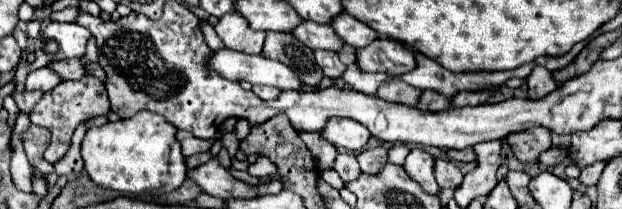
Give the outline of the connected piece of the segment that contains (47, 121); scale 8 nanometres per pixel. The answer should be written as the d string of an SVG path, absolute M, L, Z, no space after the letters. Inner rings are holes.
M86 75L78 81L62 81L58 87L54 87L54 91L44 93L44 97L30 111L30 121L34 125L46 127L52 133L52 141L50 141L48 149L44 151L44 159L48 163L56 163L58 159L62 159L70 147L70 139L72 139L74 129L82 121L98 117L98 115L106 115L108 111L110 111L110 101L106 95L106 87L94 75Z

